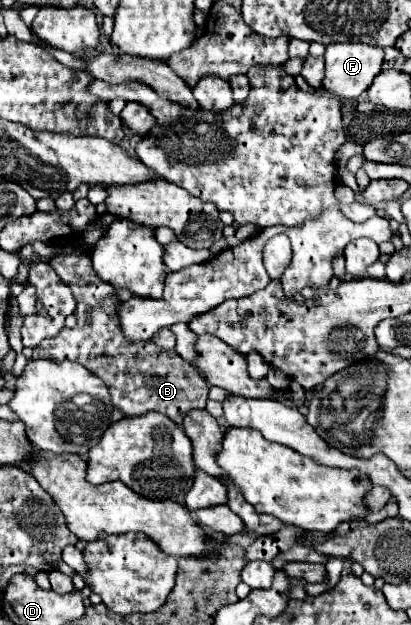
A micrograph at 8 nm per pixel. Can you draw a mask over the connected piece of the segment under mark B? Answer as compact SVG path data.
M63 254L63 256L55 256L49 264L57 270L59 276L73 276L67 282L67 286L73 290L73 296L77 300L77 308L73 312L77 318L77 326L63 328L55 338L43 340L37 348L33 348L33 360L57 360L57 362L71 360L71 362L83 364L105 382L105 386L111 392L113 406L123 410L125 416L141 416L155 410L155 412L167 414L175 424L181 424L189 410L205 408L209 384L207 380L201 378L195 366L185 362L175 350L163 350L155 346L153 340L139 340L139 344L127 344L123 330L119 330L119 304L123 302L117 298L117 288L113 284L107 284L93 274L89 254Z

